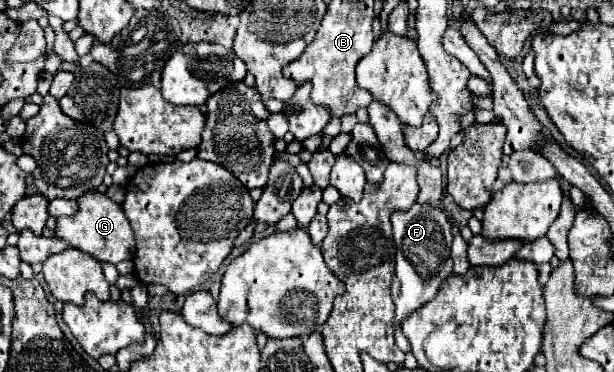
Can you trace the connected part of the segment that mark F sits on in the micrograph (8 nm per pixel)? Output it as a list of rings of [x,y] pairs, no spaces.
[[[413,204],[411,210],[395,210],[395,214],[391,214],[391,224],[397,246],[391,298],[395,302],[395,324],[401,324],[407,314],[429,302],[437,294],[441,280],[453,272],[453,260],[449,254],[453,234],[445,212],[435,206]]]

